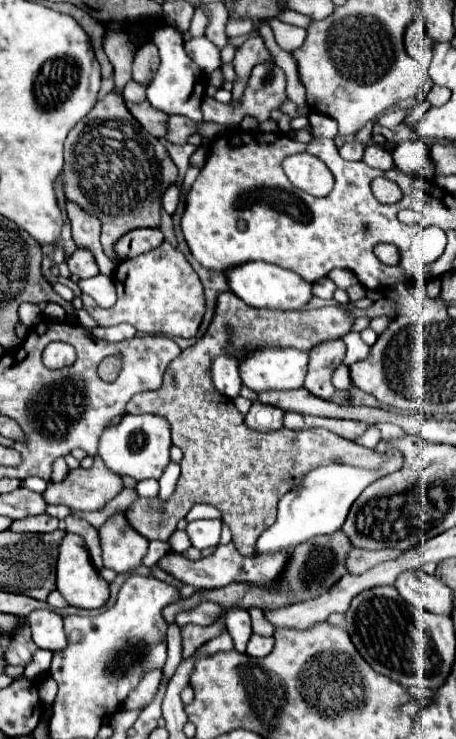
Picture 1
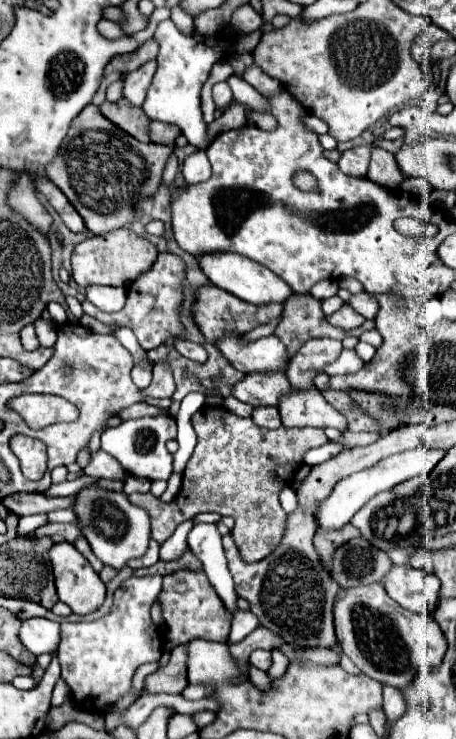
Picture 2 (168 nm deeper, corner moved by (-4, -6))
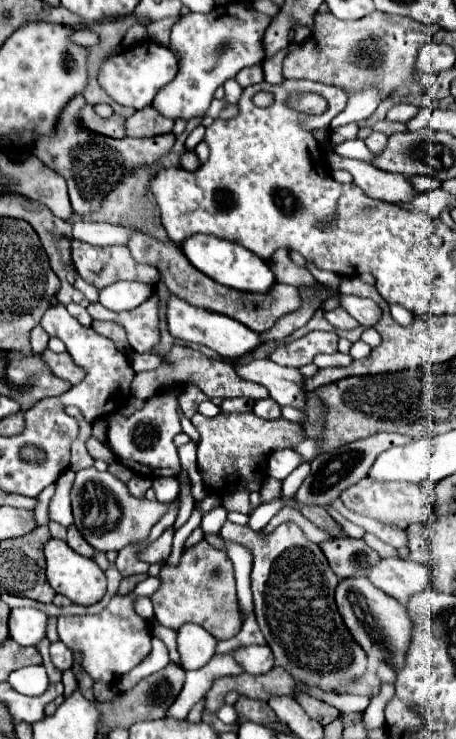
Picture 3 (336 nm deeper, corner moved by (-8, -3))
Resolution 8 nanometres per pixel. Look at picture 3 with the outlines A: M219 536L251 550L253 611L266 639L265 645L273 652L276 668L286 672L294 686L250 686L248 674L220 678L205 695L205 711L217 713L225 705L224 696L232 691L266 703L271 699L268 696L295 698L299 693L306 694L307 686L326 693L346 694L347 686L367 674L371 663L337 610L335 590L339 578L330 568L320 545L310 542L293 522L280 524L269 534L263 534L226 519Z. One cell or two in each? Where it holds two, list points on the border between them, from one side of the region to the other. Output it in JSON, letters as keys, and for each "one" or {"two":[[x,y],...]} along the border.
{"A":"one"}

